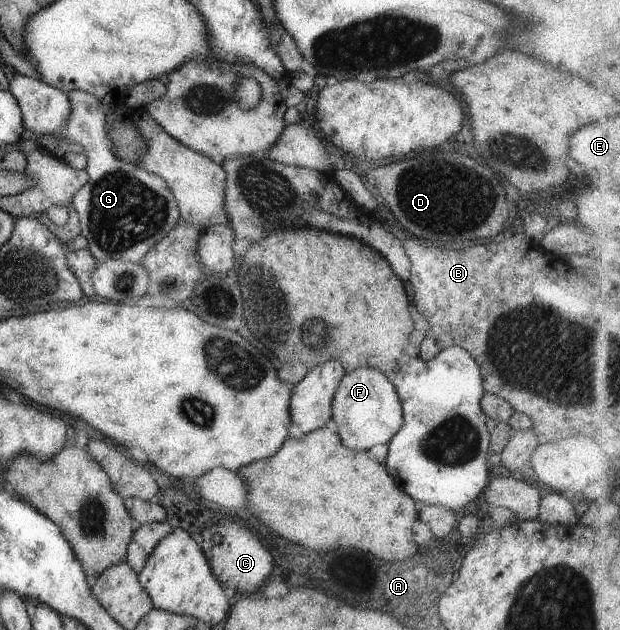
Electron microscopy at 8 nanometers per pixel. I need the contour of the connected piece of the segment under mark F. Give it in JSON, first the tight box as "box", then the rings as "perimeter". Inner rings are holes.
{"box":[330,368,402,452],"perimeter":[[[356,368],[342,376],[331,401],[330,426],[344,447],[359,452],[384,445],[400,429],[402,421],[395,387],[382,372],[374,368]]]}

